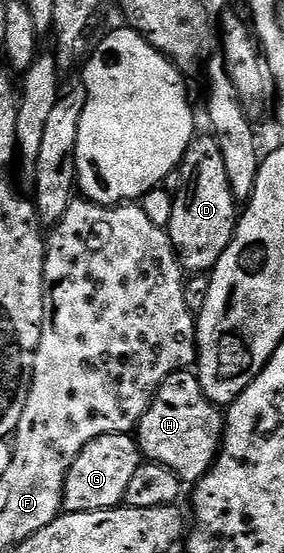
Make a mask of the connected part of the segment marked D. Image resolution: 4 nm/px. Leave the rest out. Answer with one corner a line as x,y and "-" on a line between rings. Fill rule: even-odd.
195,137
191,141
182,158
180,170
182,184
178,186
173,196
174,204
170,207
170,244
178,255
183,272
209,273
232,241
240,207
232,193
232,185
228,185
228,173
224,169
220,145
212,137

